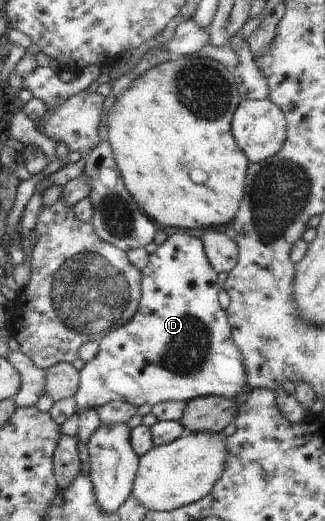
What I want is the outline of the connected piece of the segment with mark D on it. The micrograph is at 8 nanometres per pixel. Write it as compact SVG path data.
M178 230L172 235L168 235L167 239L162 245L159 245L157 250L150 255L149 264L141 271L143 296L140 300L138 312L135 316L121 328L112 330L103 340L100 342L100 351L93 360L86 362L81 370L74 368L71 363L59 363L50 369L46 370L47 382L46 382L46 394L53 402L59 402L75 397L77 408L79 412L85 409L100 409L102 406L109 404L113 401L125 401L132 405L145 406L150 404L152 407L155 405L167 402L167 401L187 401L193 400L197 397L204 396L220 396L227 397L235 400L235 396L245 388L245 385L249 385L247 382L247 371L245 358L242 350L237 346L233 337L233 327L230 323L228 312L221 306L219 306L219 286L215 283L215 280L219 280L219 273L215 270L215 267L211 264L210 258L207 256L204 242L202 237L191 236L187 230Z

